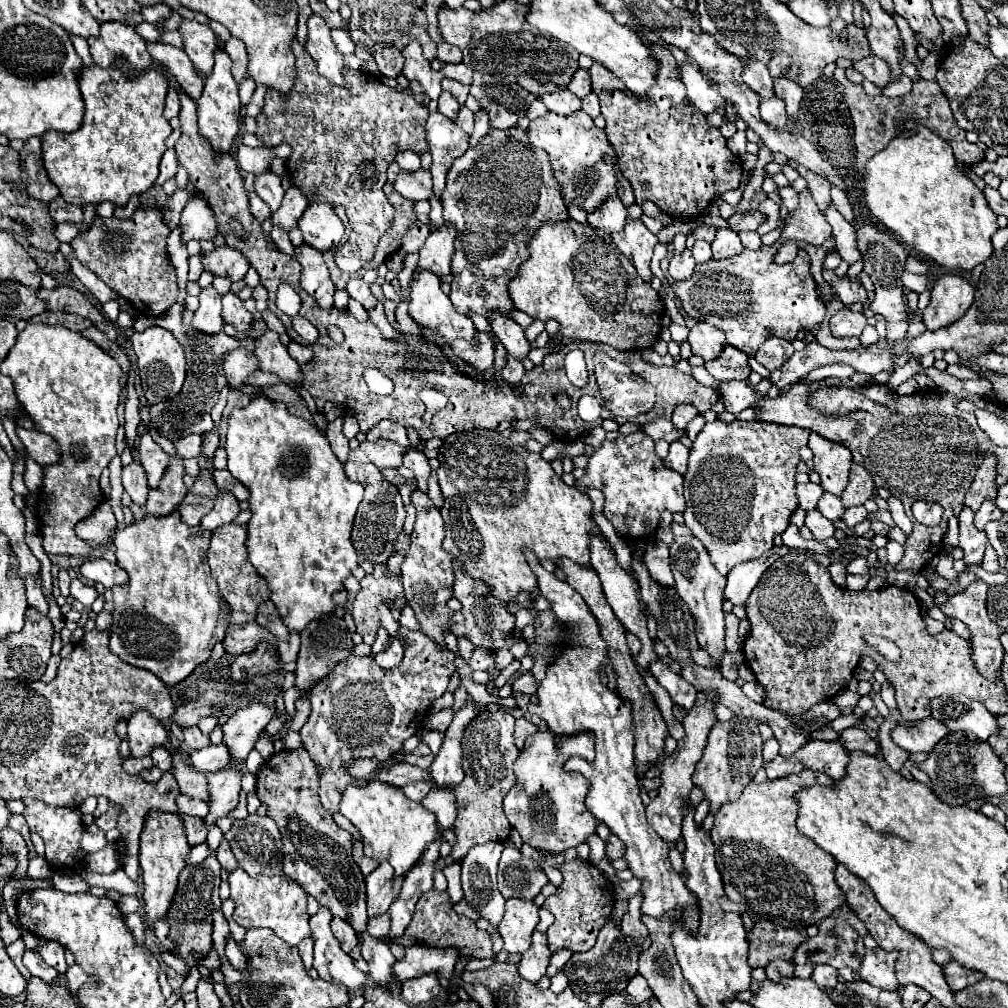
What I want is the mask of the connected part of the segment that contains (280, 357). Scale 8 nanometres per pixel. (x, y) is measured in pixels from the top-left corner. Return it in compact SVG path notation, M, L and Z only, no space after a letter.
M265 330L263 336L255 338L255 354L259 356L259 368L263 372L275 372L285 384L299 384L301 370L299 364L289 356L287 346L279 340L275 330Z

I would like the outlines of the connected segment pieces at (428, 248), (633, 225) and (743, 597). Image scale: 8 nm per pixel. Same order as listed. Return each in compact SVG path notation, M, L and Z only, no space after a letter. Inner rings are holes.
M449 222L433 228L425 242L425 248L419 250L421 258L419 258L417 270L429 268L439 276L449 274L451 258L455 254L455 238L457 238L457 230Z
M627 220L625 228L621 232L611 234L615 246L629 258L633 260L639 276L643 280L651 280L651 256L653 256L653 248L659 242L657 236L653 232L649 232L649 228L641 222L641 220Z
M773 546L767 556L761 556L757 560L745 560L737 564L729 576L725 586L725 598L731 600L735 606L745 606L751 590L757 586L763 572L779 558L779 554L785 554L785 546Z

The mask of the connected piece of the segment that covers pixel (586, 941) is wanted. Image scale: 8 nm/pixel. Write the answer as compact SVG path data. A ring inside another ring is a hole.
M583 858L567 860L561 864L559 870L563 874L563 884L543 904L543 908L555 916L555 922L547 930L549 948L551 952L557 952L559 948L585 952L593 948L597 940L597 932L603 924L603 918L607 920L613 912L613 896L609 892L609 882L589 860L583 860Z

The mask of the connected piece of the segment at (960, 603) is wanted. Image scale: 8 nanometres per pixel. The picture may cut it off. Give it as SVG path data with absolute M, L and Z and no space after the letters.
M975 580L971 582L963 594L955 594L951 596L943 606L941 610L947 614L947 616L953 616L953 618L959 618L961 622L965 622L971 630L971 644L973 644L973 660L975 660L975 666L977 670L987 676L989 680L995 680L997 678L997 672L1001 670L1001 664L1003 664L1003 648L1001 648L1001 642L999 642L999 636L1005 632L1003 628L999 628L995 622L989 620L987 616L987 610L985 610L985 596L987 596L987 584L983 580Z

